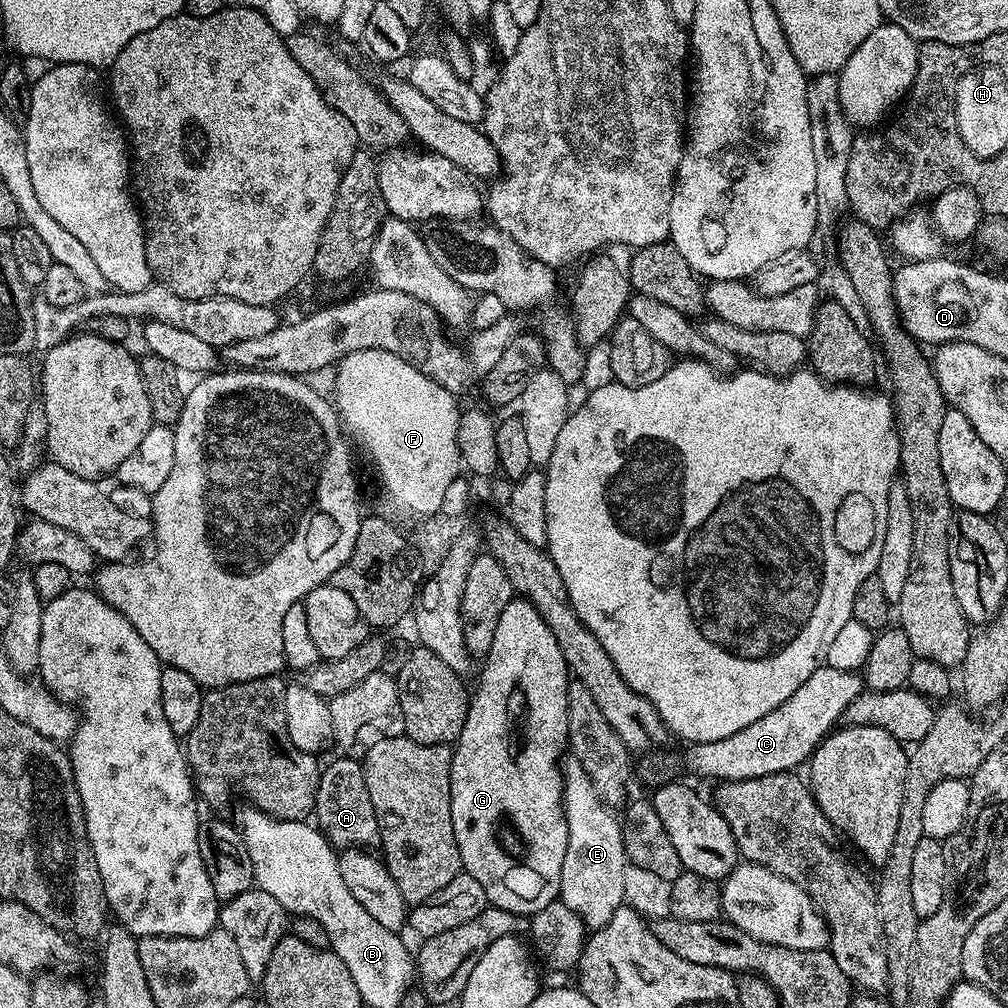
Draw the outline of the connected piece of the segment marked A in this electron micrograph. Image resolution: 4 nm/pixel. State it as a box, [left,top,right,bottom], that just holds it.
[315,756,379,849]

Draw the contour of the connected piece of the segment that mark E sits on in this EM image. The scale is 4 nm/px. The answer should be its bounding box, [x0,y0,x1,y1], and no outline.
[559,758,628,930]

